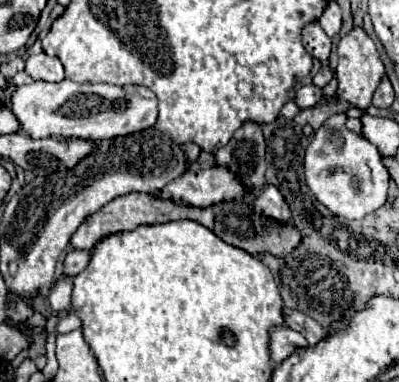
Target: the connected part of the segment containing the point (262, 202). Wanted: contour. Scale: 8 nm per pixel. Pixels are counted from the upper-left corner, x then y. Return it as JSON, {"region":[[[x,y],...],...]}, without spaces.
{"region":[[[265,185],[261,189],[259,197],[255,197],[255,201],[253,201],[253,207],[255,207],[257,213],[261,213],[265,217],[271,217],[275,221],[281,221],[281,223],[289,223],[291,221],[289,205],[285,203],[283,195],[273,185]]]}

